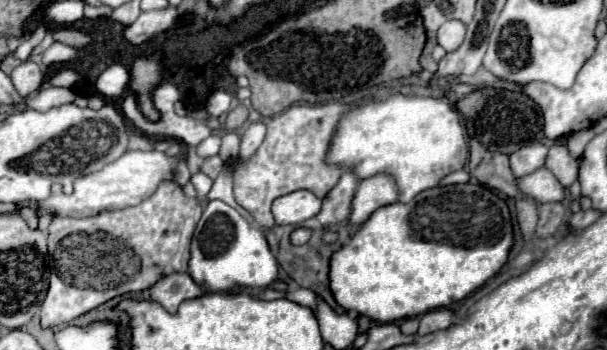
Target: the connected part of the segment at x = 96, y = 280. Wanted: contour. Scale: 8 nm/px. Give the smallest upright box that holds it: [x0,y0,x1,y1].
[42,182,202,328]

